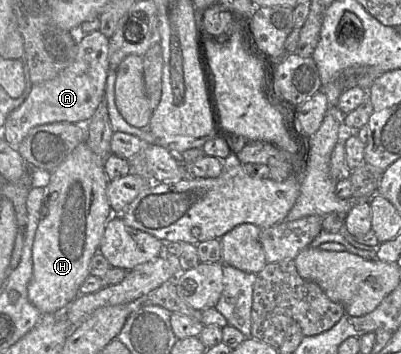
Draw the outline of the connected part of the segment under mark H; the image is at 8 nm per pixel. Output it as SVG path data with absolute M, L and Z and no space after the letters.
M86 142L79 144L73 152L51 173L50 182L48 184L49 202L48 214L39 221L38 229L35 234L33 244L32 258L33 258L33 274L28 284L28 299L36 307L36 309L43 314L54 313L59 310L65 310L66 307L79 295L79 288L89 273L89 263L92 256L98 251L100 242L102 240L105 227L112 216L120 216L115 214L111 209L107 198L107 184L109 180L104 171L104 160L97 156Z

